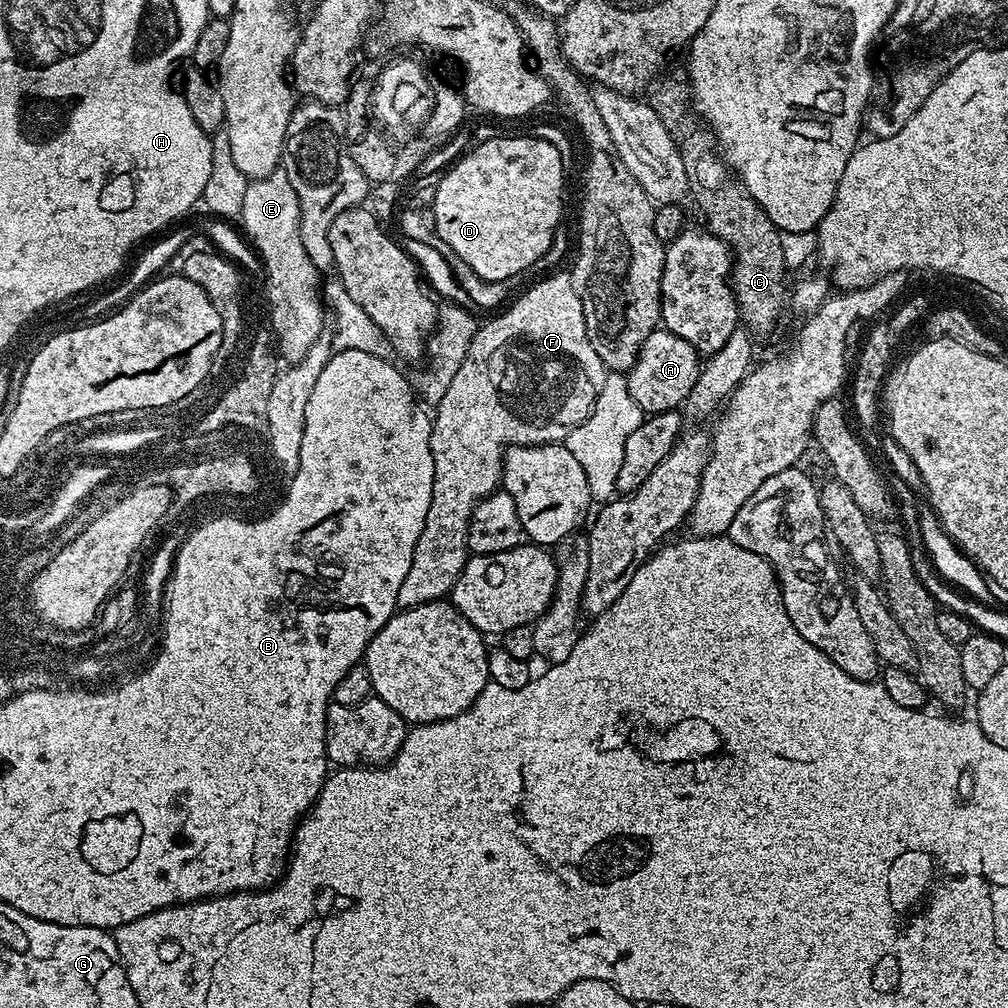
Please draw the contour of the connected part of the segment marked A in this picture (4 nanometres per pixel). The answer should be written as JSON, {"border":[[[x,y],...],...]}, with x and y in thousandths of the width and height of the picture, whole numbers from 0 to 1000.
{"border":[[[654,325],[641,335],[634,355],[622,370],[623,386],[626,394],[642,412],[668,408],[681,399],[695,366],[696,357],[690,345],[663,326]]]}

